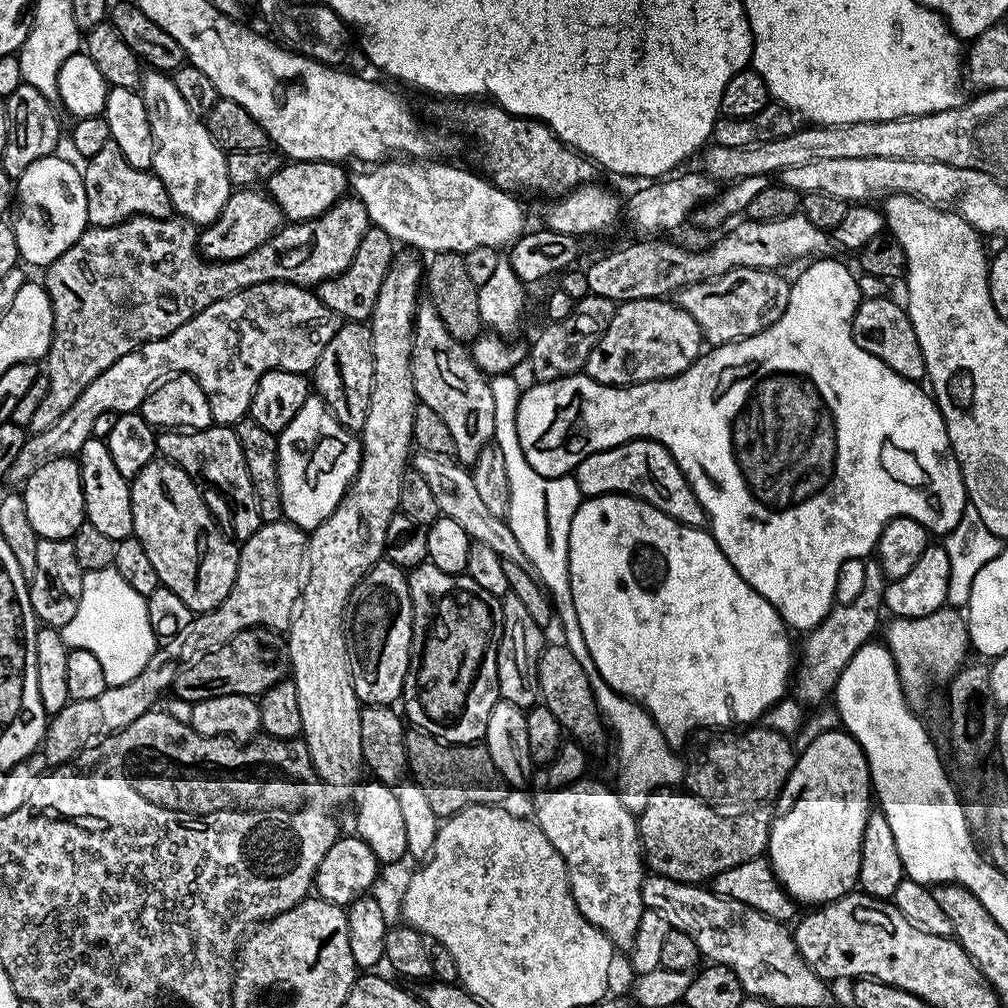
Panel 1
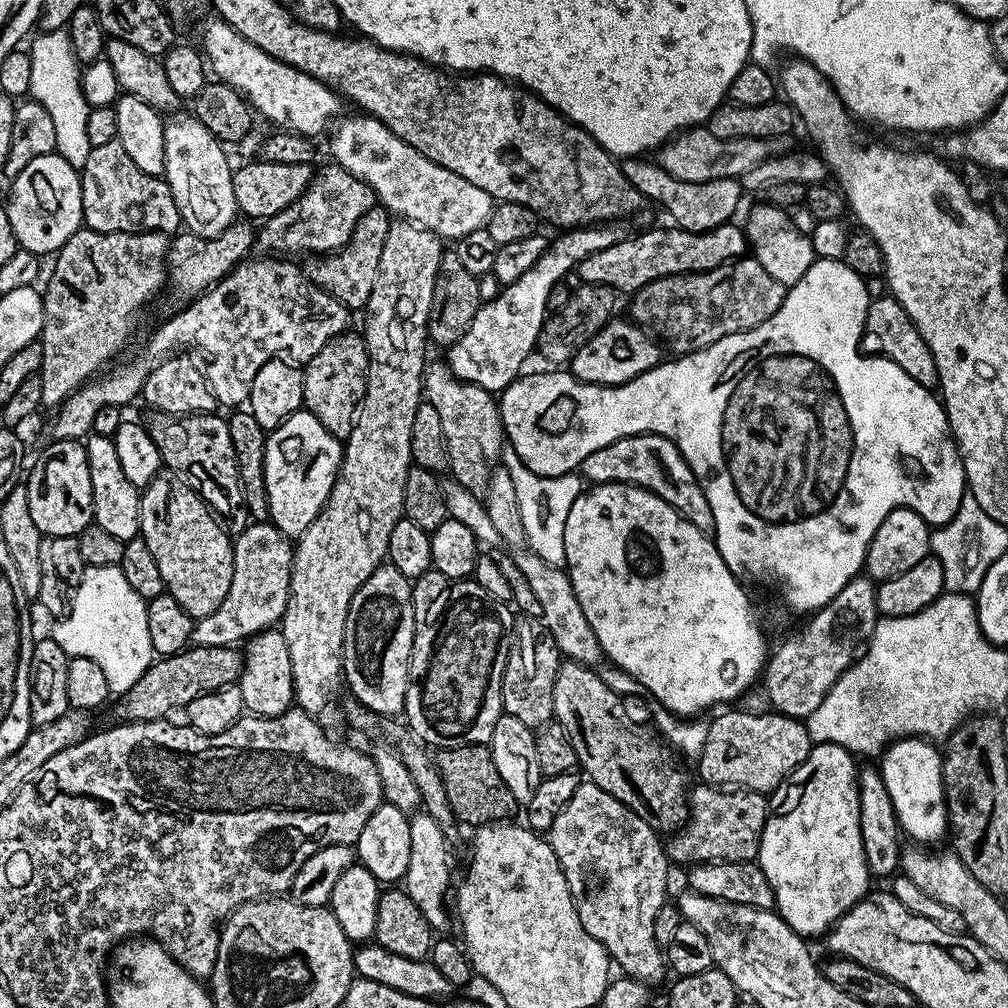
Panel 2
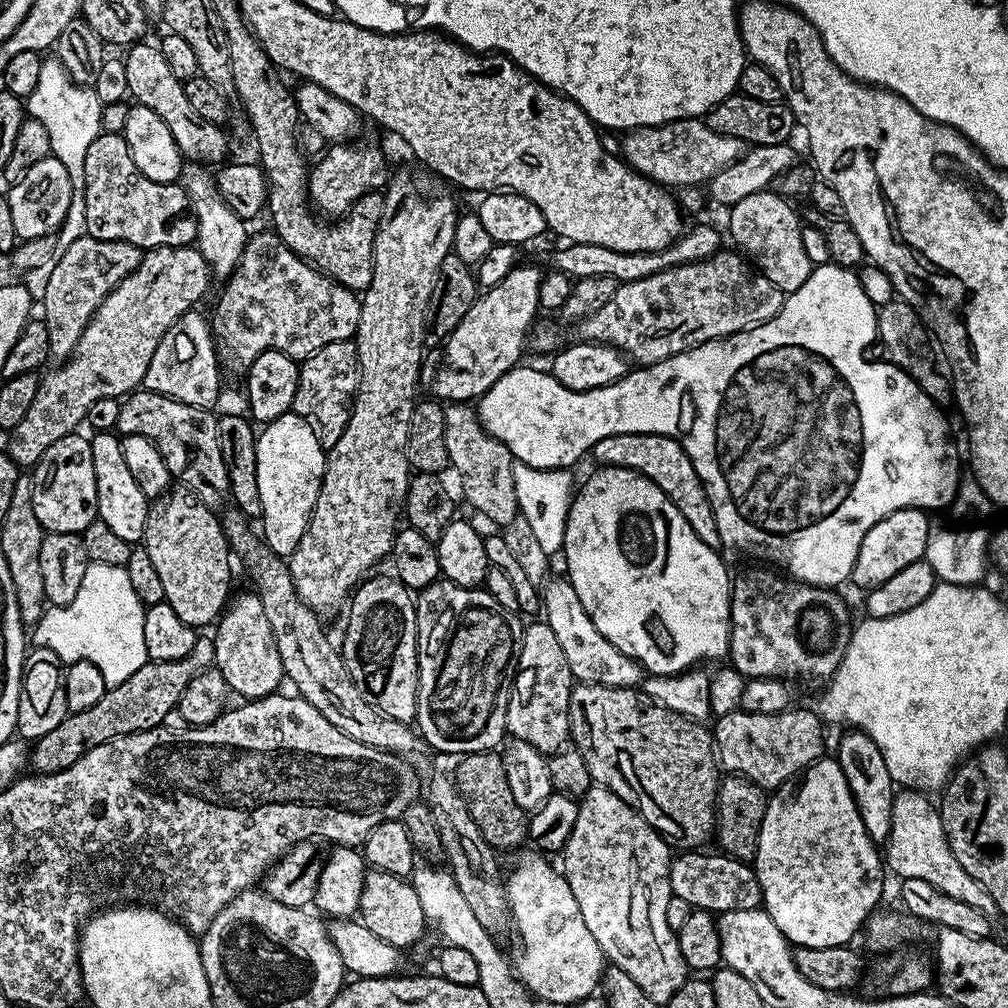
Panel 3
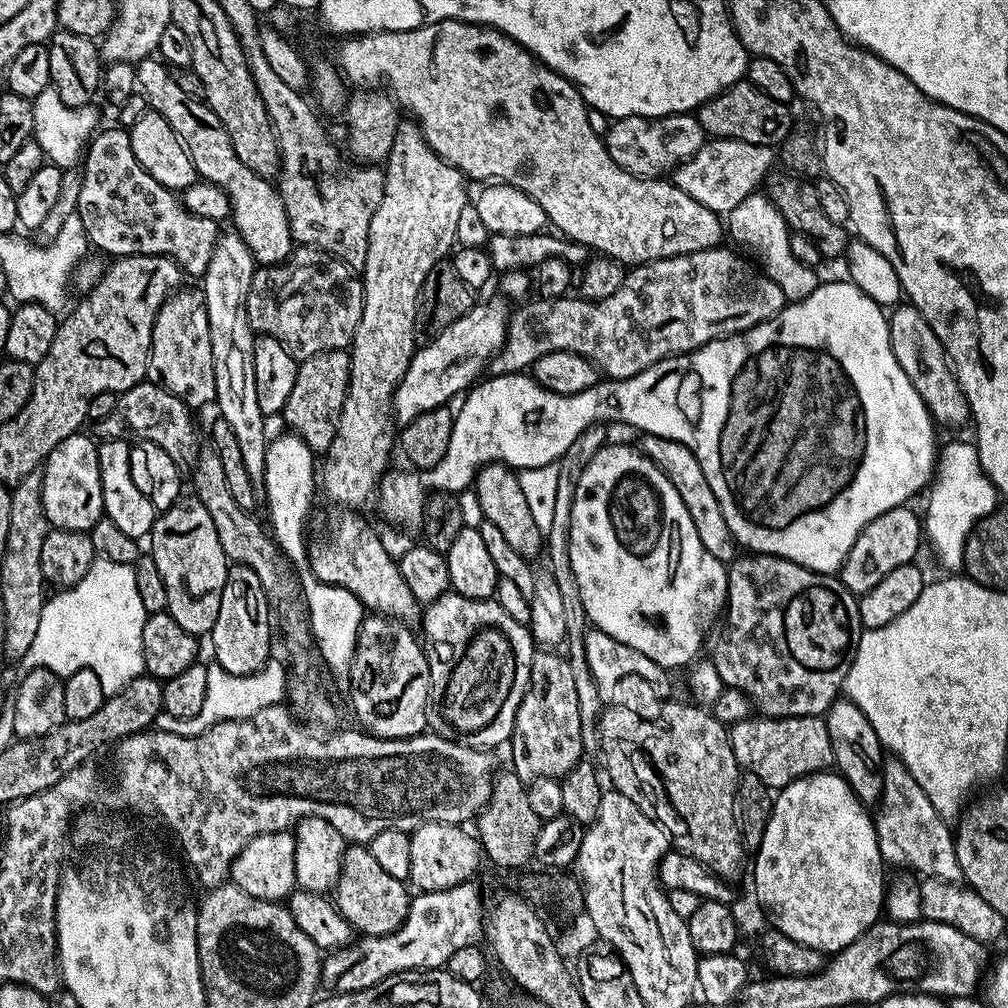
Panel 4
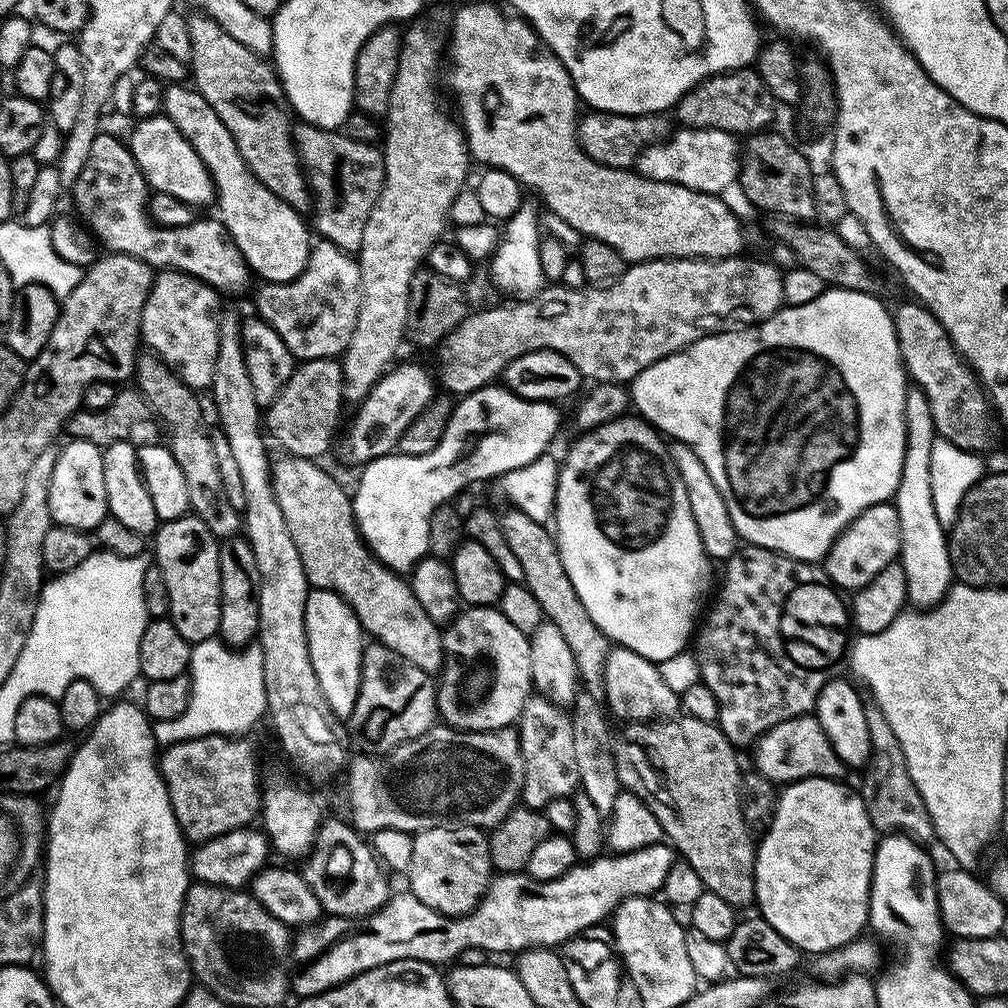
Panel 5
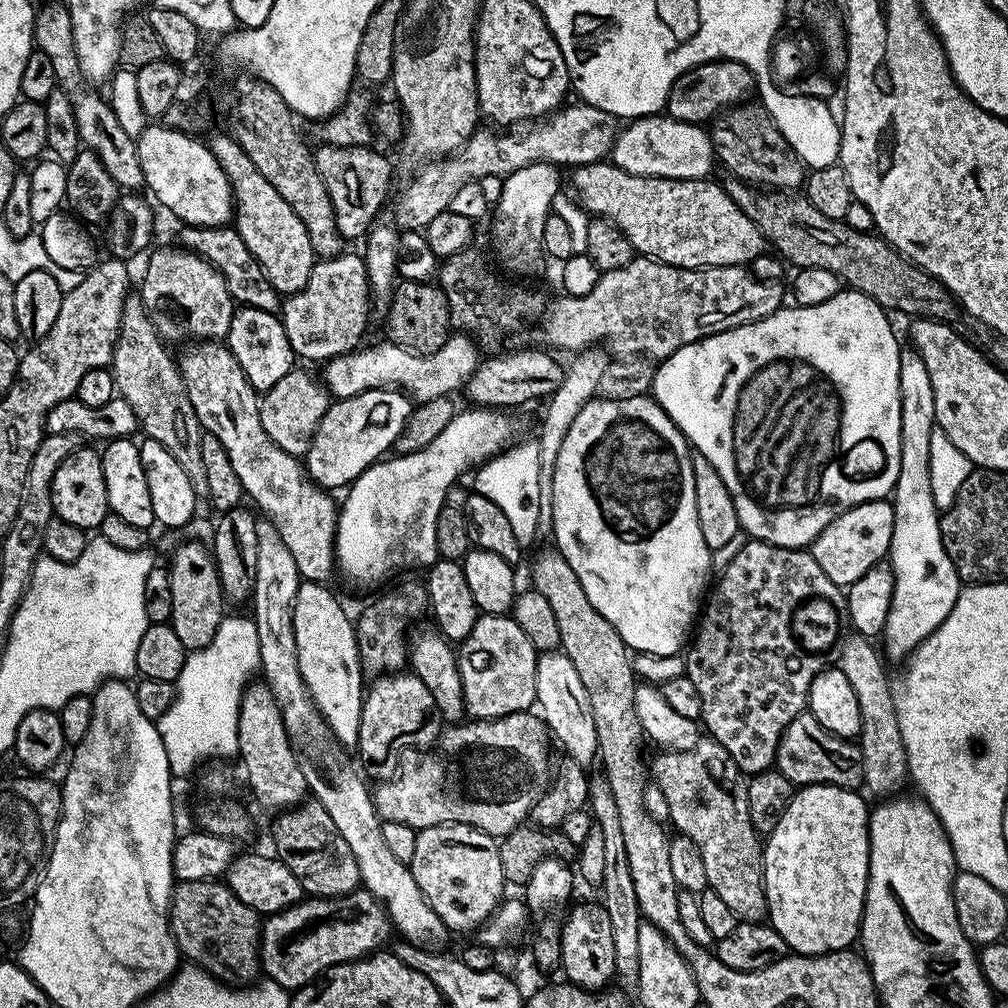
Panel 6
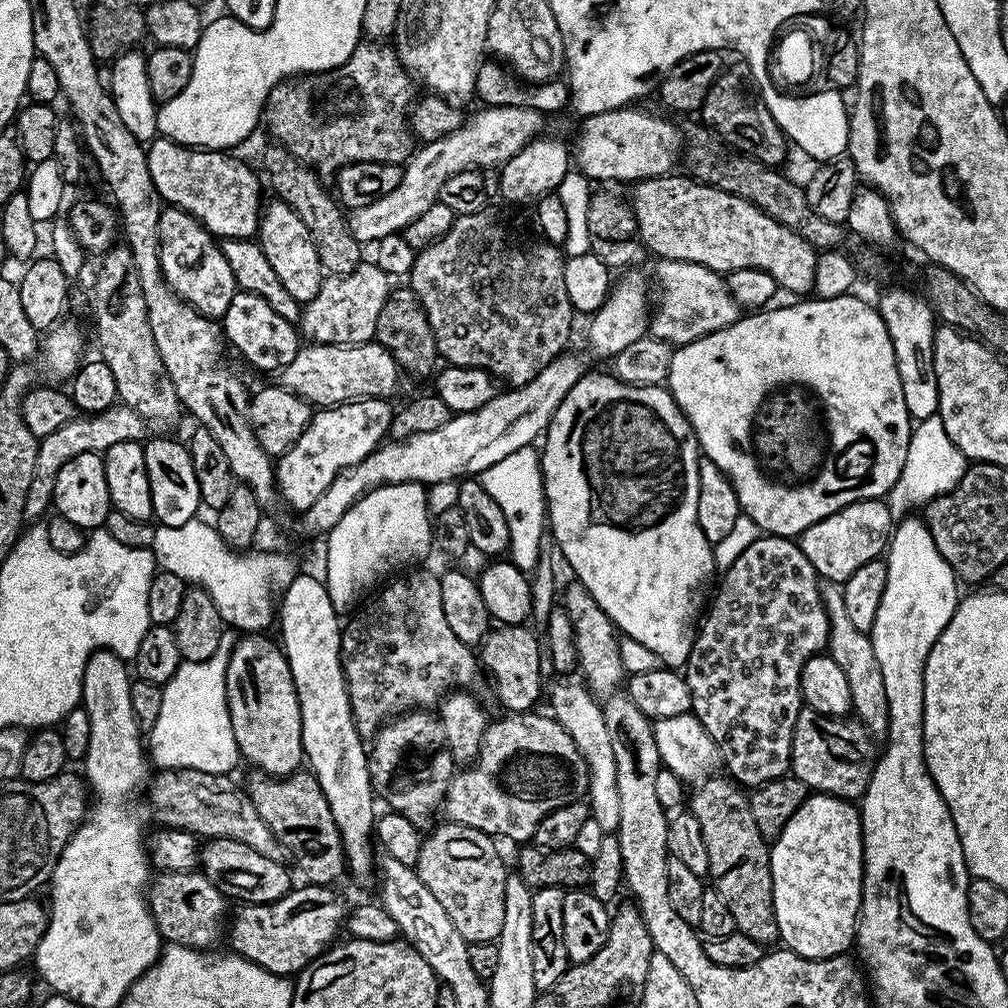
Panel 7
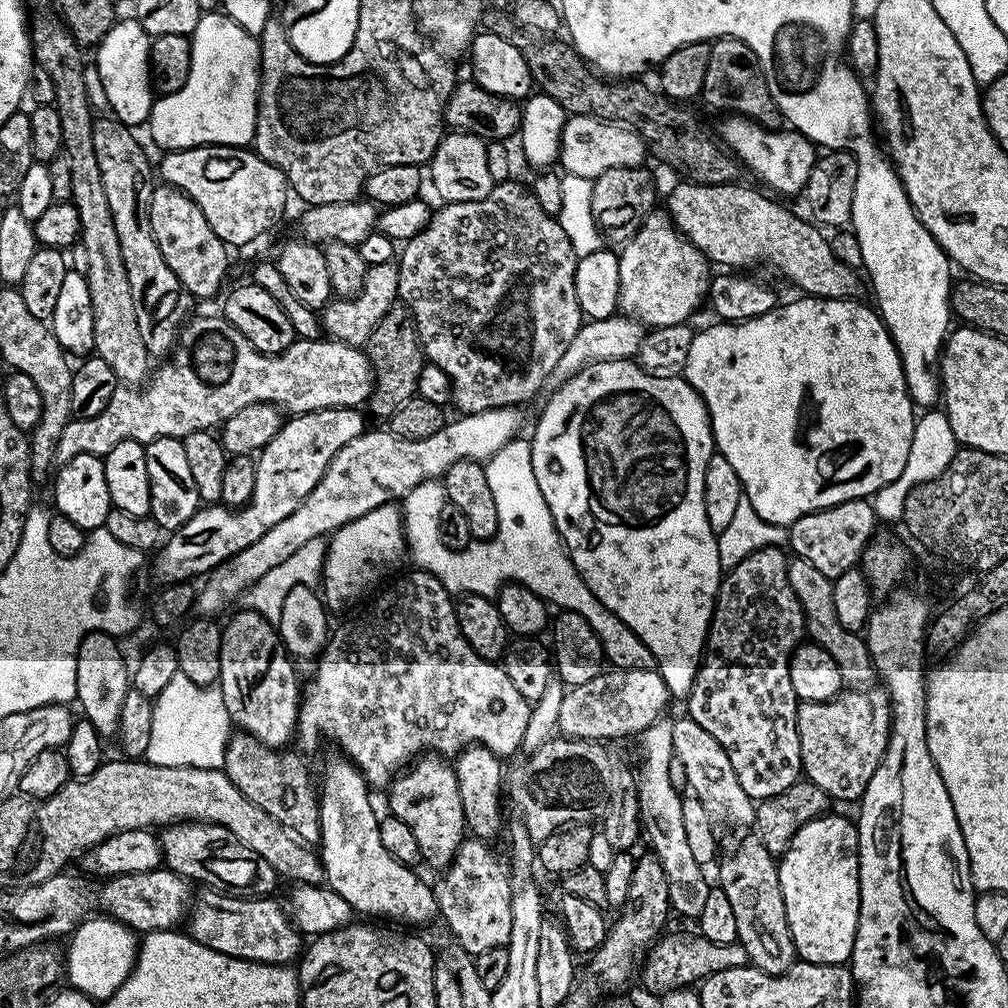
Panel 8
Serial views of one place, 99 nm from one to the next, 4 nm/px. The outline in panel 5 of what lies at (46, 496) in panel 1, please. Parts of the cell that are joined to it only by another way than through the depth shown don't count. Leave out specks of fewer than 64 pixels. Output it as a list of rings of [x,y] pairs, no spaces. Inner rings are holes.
[[[85,440],[67,441],[68,445],[51,461],[52,475],[48,478],[48,501],[50,514],[56,524],[95,530],[109,515],[106,498],[106,478],[102,478],[101,445]]]

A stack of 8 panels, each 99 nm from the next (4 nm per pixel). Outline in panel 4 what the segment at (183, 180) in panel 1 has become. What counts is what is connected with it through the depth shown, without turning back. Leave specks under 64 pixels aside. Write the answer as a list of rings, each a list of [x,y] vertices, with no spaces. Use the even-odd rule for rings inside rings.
[[[234,230],[221,231],[216,239],[214,254],[210,254],[210,266],[202,277],[202,291],[206,302],[206,314],[210,326],[212,365],[216,379],[215,407],[220,407],[219,419],[225,420],[238,438],[242,450],[242,466],[254,482],[263,481],[267,448],[270,436],[264,433],[266,417],[258,410],[258,386],[254,386],[254,342],[246,314],[246,298],[250,294],[250,282],[258,265],[250,254],[246,242]]]

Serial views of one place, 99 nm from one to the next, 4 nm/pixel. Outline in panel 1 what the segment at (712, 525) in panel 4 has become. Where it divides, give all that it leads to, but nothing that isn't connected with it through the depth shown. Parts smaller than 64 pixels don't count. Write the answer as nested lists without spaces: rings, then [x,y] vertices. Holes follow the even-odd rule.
[[[627,440],[613,448],[586,454],[574,469],[581,497],[636,496],[650,506],[662,510],[670,518],[691,528],[707,529],[710,521],[706,510],[698,502],[690,482],[682,474],[670,450],[657,440]]]

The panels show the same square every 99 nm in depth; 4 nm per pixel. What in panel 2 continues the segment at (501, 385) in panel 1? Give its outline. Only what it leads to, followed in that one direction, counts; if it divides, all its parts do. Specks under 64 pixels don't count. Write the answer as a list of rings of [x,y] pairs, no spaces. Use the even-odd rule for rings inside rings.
[[[510,446],[505,447],[502,453],[502,464],[510,470],[510,478],[514,478],[514,490],[518,490],[518,506],[522,506],[522,526],[526,530],[527,547],[546,563],[563,565],[566,514],[570,514],[570,506],[574,506],[574,502],[582,495],[581,477],[576,474],[567,476],[534,474]]]

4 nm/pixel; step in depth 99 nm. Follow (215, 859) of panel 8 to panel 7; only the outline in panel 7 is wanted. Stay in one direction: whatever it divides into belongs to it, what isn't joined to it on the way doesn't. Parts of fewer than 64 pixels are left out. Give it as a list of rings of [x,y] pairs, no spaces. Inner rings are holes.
[[[212,838],[200,849],[199,867],[205,876],[218,886],[218,890],[229,901],[246,904],[269,904],[282,898],[290,890],[288,872],[281,861],[266,858],[266,854],[258,854],[258,850],[250,850],[246,842],[238,842],[230,838]]]

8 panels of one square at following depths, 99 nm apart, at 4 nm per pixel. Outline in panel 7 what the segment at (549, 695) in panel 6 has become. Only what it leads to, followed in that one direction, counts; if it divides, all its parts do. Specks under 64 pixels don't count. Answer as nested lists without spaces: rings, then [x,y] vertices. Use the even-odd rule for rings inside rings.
[[[583,683],[580,684],[558,685],[552,692],[550,712],[554,719],[574,738],[576,748],[584,755],[589,778],[586,800],[590,805],[590,816],[598,820],[605,834],[612,834],[619,829],[622,818],[612,732],[608,729],[603,707],[598,703],[597,697]]]

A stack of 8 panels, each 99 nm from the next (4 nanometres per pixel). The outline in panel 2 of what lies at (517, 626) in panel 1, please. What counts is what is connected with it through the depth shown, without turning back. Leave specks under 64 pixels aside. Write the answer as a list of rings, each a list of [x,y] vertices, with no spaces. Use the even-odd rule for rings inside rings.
[[[528,618],[525,624],[515,629],[514,643],[511,645],[502,678],[502,698],[504,712],[524,722],[528,728],[539,730],[553,719],[554,682],[562,657],[554,638],[544,623],[536,618]]]

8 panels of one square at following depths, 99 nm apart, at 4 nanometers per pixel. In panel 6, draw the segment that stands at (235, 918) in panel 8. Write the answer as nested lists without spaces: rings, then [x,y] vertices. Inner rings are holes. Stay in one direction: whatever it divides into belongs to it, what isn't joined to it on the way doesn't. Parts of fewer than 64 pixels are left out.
[[[363,890],[345,896],[305,898],[294,906],[271,913],[263,921],[260,929],[260,966],[263,975],[289,990],[305,988],[317,976],[324,975],[329,968],[349,964],[351,960],[363,960],[365,956],[371,956],[377,950],[383,949],[390,940],[388,928],[390,932],[390,921],[383,903]]]

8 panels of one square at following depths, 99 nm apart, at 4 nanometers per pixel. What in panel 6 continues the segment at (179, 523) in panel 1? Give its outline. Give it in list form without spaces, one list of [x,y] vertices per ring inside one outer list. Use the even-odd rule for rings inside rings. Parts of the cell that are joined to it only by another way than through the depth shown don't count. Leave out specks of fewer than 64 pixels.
[[[199,543],[180,544],[172,556],[172,564],[168,568],[170,578],[170,595],[174,597],[174,610],[170,621],[174,634],[182,641],[182,646],[189,653],[210,646],[216,636],[218,626],[225,619],[224,591],[220,585],[220,575],[216,569],[216,561],[207,547],[199,548]]]

